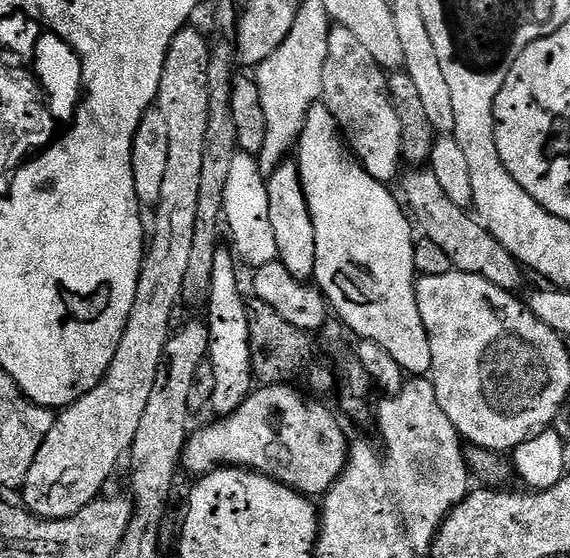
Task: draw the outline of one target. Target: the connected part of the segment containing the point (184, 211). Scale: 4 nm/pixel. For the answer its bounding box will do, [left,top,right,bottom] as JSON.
[22,25,212,519]

